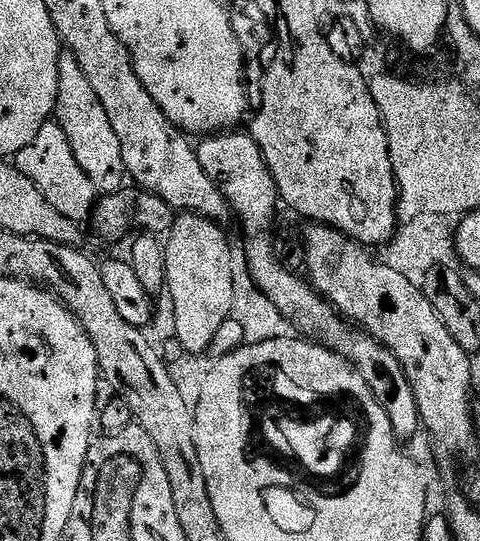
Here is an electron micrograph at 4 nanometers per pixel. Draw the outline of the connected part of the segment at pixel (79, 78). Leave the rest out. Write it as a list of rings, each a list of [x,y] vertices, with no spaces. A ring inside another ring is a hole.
[[[64,50],[59,57],[59,92],[54,118],[61,129],[65,129],[71,142],[71,152],[77,157],[81,169],[85,169],[95,182],[96,188],[103,193],[120,190],[125,183],[121,141],[117,141],[117,133],[113,133],[113,125],[109,125],[105,105],[101,105],[93,85],[89,85],[85,78],[85,69],[81,69],[77,57],[69,50]]]

